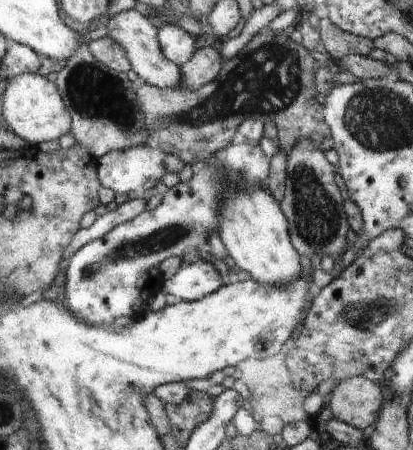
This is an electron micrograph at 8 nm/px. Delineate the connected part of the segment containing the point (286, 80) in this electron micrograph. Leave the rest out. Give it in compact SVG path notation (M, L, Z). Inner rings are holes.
M266 27L266 29L264 29L264 31L260 31L250 41L250 43L248 43L248 45L246 45L240 53L238 53L238 55L236 55L233 59L224 61L219 76L216 77L215 80L204 85L203 88L196 90L188 90L187 88L180 87L159 89L158 87L145 84L136 90L137 103L139 109L143 112L146 130L149 133L151 141L158 146L160 150L163 150L164 155L176 155L176 157L179 157L184 164L189 164L190 166L195 165L200 161L205 161L207 158L213 157L219 149L222 149L232 143L234 139L237 138L237 128L248 119L259 120L262 124L270 121L270 123L272 123L277 130L277 138L274 140L275 144L286 156L288 156L293 151L295 146L303 140L314 142L314 145L316 145L318 149L325 152L334 148L334 139L330 137L331 130L328 128L327 123L324 123L325 120L324 117L322 117L322 105L314 99L314 95L316 95L316 91L314 91L314 73L316 73L316 69L318 69L318 65L316 65L314 57L310 55L310 51L308 51L304 45L301 43L296 43L290 37L286 37L282 31L276 34L271 33L267 31Z

